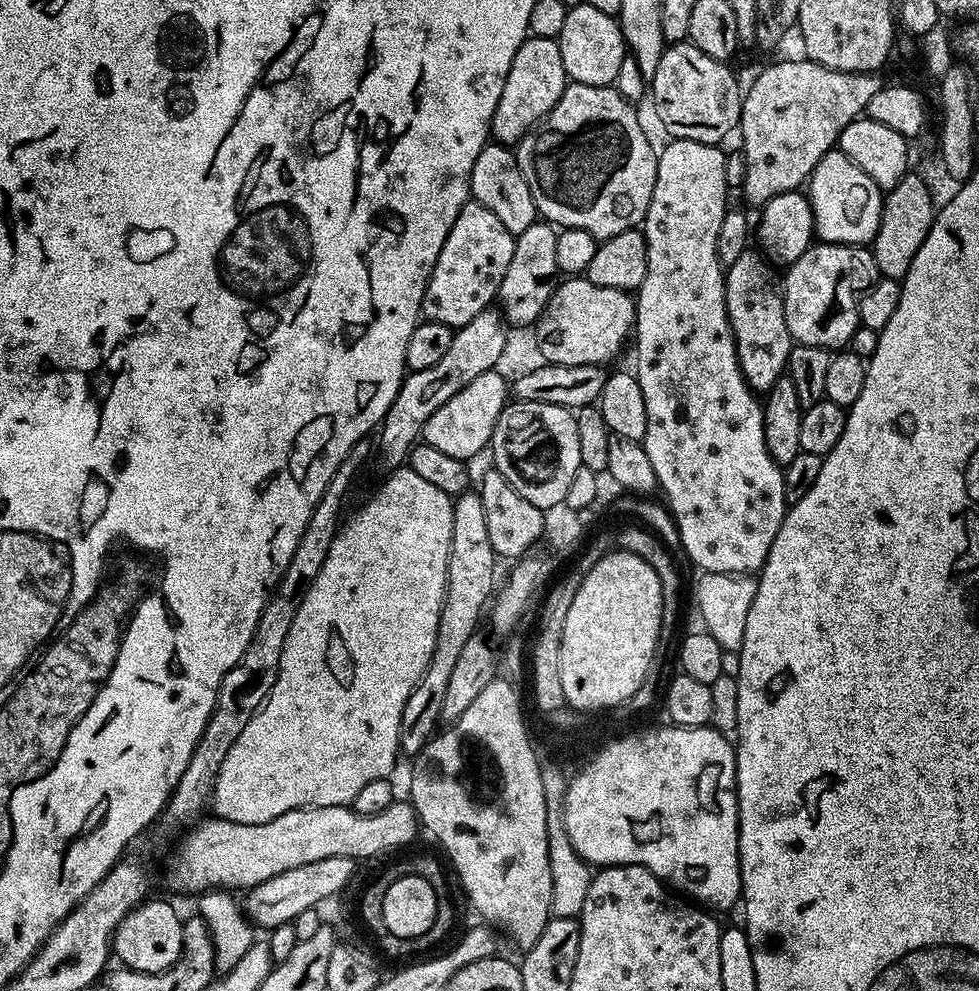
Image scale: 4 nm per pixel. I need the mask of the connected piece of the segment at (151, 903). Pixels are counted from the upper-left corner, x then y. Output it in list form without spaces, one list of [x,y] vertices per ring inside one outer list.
[[[149,898],[122,918],[112,936],[112,952],[125,968],[133,968],[136,972],[165,972],[182,954],[183,933],[184,920],[176,913],[175,906]]]

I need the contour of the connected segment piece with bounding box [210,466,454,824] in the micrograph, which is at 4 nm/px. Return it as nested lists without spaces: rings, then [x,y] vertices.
[[[407,466],[393,468],[380,484],[380,489],[353,514],[341,523],[330,546],[330,554],[326,554],[326,562],[318,570],[314,582],[306,590],[302,602],[298,606],[298,614],[294,614],[294,623],[290,625],[290,634],[286,634],[286,646],[282,650],[280,669],[268,699],[260,706],[260,711],[246,722],[246,730],[238,734],[238,742],[230,746],[230,754],[226,754],[226,762],[222,762],[222,770],[218,770],[216,784],[212,788],[210,808],[219,819],[238,822],[239,824],[261,824],[270,822],[278,814],[286,814],[291,808],[321,808],[322,806],[351,805],[354,794],[366,786],[366,782],[374,782],[391,777],[392,767],[396,764],[396,756],[400,751],[400,723],[402,710],[406,710],[406,698],[418,686],[424,676],[426,666],[432,657],[438,618],[444,605],[444,587],[448,581],[448,551],[452,537],[452,505],[453,497],[447,496],[438,486],[426,482],[419,474]]]

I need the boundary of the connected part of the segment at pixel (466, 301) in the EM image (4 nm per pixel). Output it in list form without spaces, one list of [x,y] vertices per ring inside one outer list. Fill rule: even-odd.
[[[469,199],[467,204],[458,210],[458,218],[454,218],[454,226],[450,226],[450,234],[446,234],[446,242],[442,242],[442,250],[438,254],[438,262],[434,262],[434,270],[430,274],[430,282],[426,286],[424,301],[420,303],[420,311],[424,320],[442,322],[452,329],[466,326],[478,314],[482,314],[497,299],[502,278],[506,278],[506,266],[510,266],[510,257],[514,255],[513,232],[506,230],[502,222],[492,211],[486,210],[476,200]]]

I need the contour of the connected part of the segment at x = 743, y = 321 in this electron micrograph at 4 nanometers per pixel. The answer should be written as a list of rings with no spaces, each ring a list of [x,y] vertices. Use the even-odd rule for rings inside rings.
[[[749,250],[738,262],[727,265],[724,274],[726,310],[734,334],[736,353],[748,387],[757,394],[767,394],[770,386],[785,375],[794,341],[786,326],[784,286],[777,269],[759,251]]]

